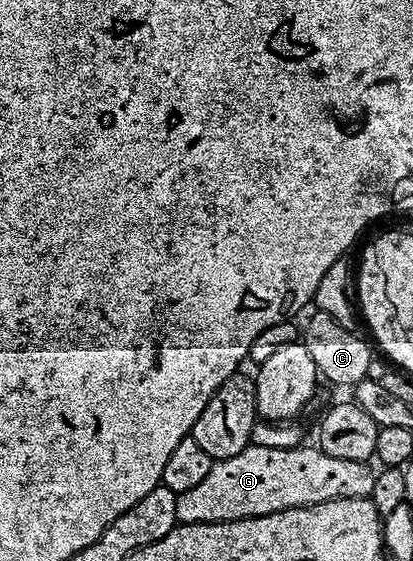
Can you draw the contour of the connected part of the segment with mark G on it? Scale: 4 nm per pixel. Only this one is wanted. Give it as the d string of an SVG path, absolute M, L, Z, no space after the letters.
M308 443L296 445L294 449L279 447L259 447L250 444L239 455L231 455L222 461L214 460L211 471L191 491L177 494L177 519L180 524L219 523L235 519L251 519L259 515L271 515L279 511L287 511L295 507L307 507L327 503L335 499L351 499L352 497L372 498L377 473L369 461L355 459L335 459L335 455L327 455L319 447Z

